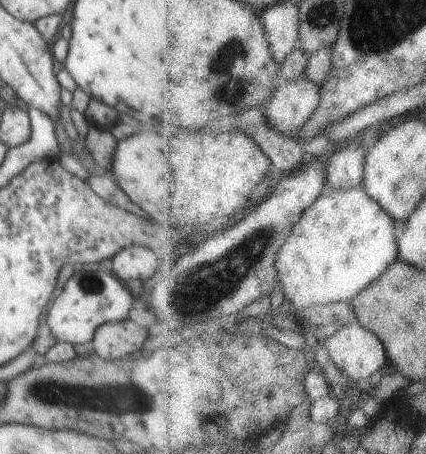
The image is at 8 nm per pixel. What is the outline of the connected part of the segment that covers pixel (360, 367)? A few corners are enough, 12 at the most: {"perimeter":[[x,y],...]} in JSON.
{"perimeter":[[356,321],[324,343],[353,382],[390,368],[380,336]]}

